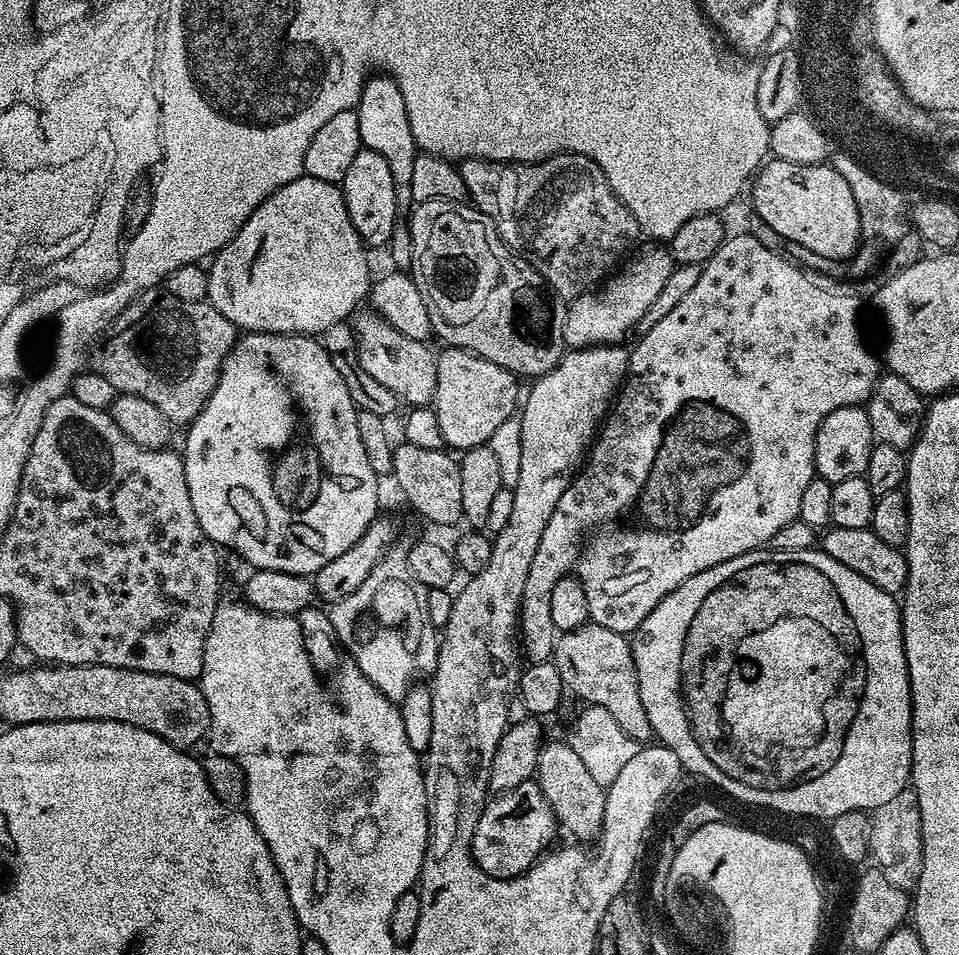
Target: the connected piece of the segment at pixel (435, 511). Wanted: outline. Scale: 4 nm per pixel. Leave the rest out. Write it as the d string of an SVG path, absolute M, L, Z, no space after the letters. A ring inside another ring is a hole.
M407 442L397 443L392 450L392 476L400 487L405 502L422 519L429 520L432 524L441 524L444 528L464 520L462 474L457 457L451 451L444 448L425 450L423 446L414 446Z

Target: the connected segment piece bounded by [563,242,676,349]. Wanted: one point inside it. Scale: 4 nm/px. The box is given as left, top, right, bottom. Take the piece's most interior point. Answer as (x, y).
(603, 315)

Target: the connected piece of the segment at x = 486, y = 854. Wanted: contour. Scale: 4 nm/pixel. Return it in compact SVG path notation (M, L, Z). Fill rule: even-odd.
M535 779L527 780L514 786L514 790L495 793L485 803L478 818L478 826L474 830L472 857L477 866L486 874L499 880L509 880L528 871L545 852L553 847L554 841L552 839L555 838L556 831L558 831L556 815L550 810L550 802L546 802L546 798L539 786L536 785Z

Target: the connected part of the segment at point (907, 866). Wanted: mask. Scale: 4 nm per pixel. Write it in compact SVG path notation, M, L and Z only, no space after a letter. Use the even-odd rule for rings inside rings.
M907 788L873 809L871 815L870 854L877 869L888 882L907 892L915 891L922 876L924 847L922 846L922 818L915 789Z

